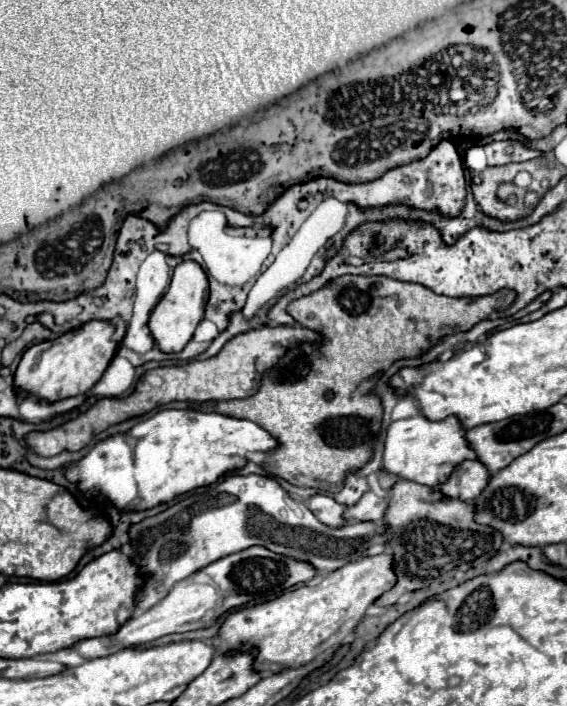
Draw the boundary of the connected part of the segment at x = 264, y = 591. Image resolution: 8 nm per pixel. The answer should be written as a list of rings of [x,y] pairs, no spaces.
[[[249,547],[247,551],[227,555],[203,567],[203,571],[195,571],[195,575],[189,575],[187,579],[175,583],[167,597],[161,599],[155,607],[151,607],[145,613],[133,613],[131,619],[119,629],[119,635],[109,635],[103,639],[85,639],[83,643],[77,643],[73,649],[77,649],[85,659],[95,659],[115,653],[123,647],[151,643],[169,633],[185,633],[193,629],[211,627],[229,609],[241,607],[251,601],[263,601],[271,595],[277,597],[299,583],[309,583],[315,577],[317,569],[309,561],[299,561],[281,553],[273,553],[267,547]]]

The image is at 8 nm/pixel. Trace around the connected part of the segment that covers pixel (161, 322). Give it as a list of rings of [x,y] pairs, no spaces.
[[[183,261],[175,267],[171,285],[169,285],[167,293],[161,297],[161,301],[157,303],[157,307],[153,309],[151,319],[149,319],[151,335],[163,353],[179,353],[189,343],[199,321],[203,319],[203,311],[205,311],[205,303],[207,303],[207,291],[209,291],[207,277],[195,261]]]

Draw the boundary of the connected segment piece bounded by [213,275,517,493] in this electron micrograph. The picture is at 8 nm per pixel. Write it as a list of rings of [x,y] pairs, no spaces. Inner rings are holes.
[[[343,275],[343,277],[337,277],[333,281],[329,281],[325,287],[321,287],[319,291],[307,295],[307,297],[301,297],[297,301],[293,301],[289,305],[289,313],[303,325],[303,327],[309,327],[309,329],[315,329],[319,333],[325,335],[325,343],[323,345],[301,345],[297,347],[295,351],[287,351],[287,355],[283,355],[283,359],[279,361],[279,365],[273,369],[273,371],[267,371],[267,375],[263,375],[263,383],[261,383],[261,389],[257,391],[257,395],[253,397],[247,397],[247,399],[233,399],[233,401],[219,401],[213,411],[217,413],[223,413],[223,415],[235,415],[235,417],[241,417],[241,419],[251,419],[255,423],[259,423],[263,429],[271,431],[271,435],[275,435],[279,439],[279,451],[273,451],[269,455],[269,461],[263,463],[263,467],[267,465],[267,471],[275,477],[281,477],[285,481],[289,481],[291,485],[297,485],[297,487],[313,487],[313,489],[319,489],[323,493],[339,493],[345,485],[345,479],[349,473],[355,473],[359,471],[363,465],[367,465],[371,459],[373,459],[373,441],[381,435],[383,427],[381,427],[381,421],[383,421],[383,403],[381,399],[375,395],[375,381],[373,377],[381,371],[387,371],[395,361],[399,359],[419,359],[423,353],[427,353],[427,349],[435,347],[437,343],[441,343],[443,337],[447,335],[453,335],[453,333],[463,333],[463,331],[469,331],[471,327],[475,327],[479,321],[483,319],[489,319],[491,313],[495,311],[505,311],[513,301],[515,301],[517,293],[511,291],[511,289],[503,289],[503,291],[497,291],[495,295],[485,295],[485,297],[475,297],[475,299],[467,299],[467,297],[461,297],[461,299],[453,299],[453,297],[445,297],[445,295],[437,295],[433,293],[431,289],[419,285],[419,283],[407,283],[407,281],[397,281],[397,279],[391,279],[391,277],[367,277],[367,275]]]

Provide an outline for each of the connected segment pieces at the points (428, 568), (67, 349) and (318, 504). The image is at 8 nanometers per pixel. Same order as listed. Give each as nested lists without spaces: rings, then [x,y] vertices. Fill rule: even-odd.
[[[399,481],[391,489],[385,521],[389,523],[387,553],[393,553],[395,557],[399,581],[387,595],[375,601],[383,607],[395,605],[405,591],[417,591],[433,583],[443,583],[447,575],[453,575],[457,569],[469,571],[469,567],[479,565],[479,561],[495,557],[505,543],[499,529],[475,521],[473,503],[445,497],[439,489],[415,481]]]
[[[89,321],[53,341],[43,341],[29,347],[13,375],[15,393],[33,395],[47,403],[85,395],[101,379],[105,367],[115,355],[117,343],[113,341],[113,331],[115,327],[107,321]]]
[[[313,495],[309,501],[307,501],[307,507],[311,509],[311,513],[325,525],[329,527],[343,527],[347,525],[347,519],[345,519],[345,505],[337,503],[333,497],[327,497],[327,495]]]

